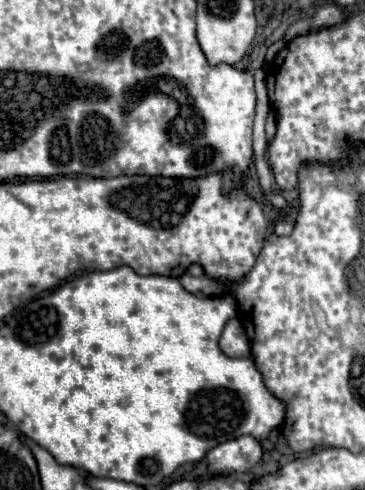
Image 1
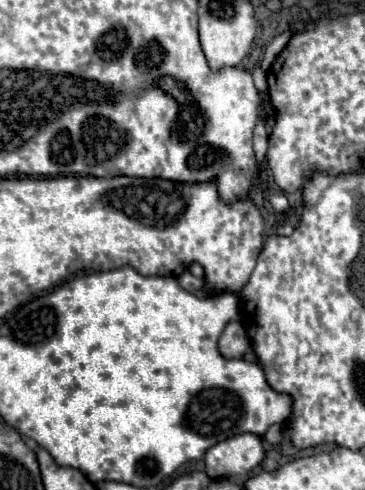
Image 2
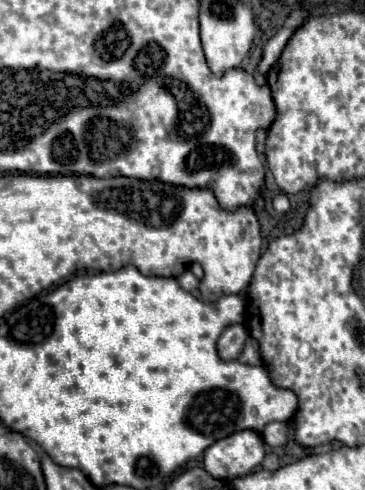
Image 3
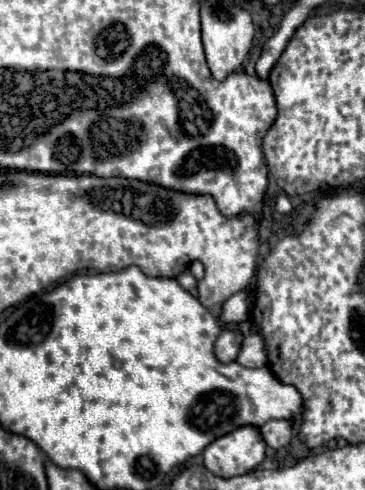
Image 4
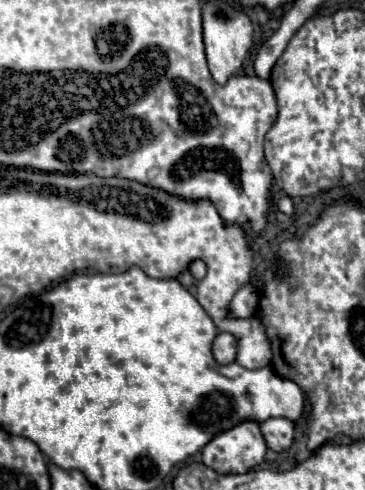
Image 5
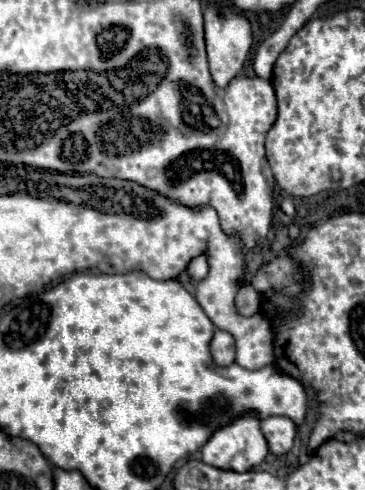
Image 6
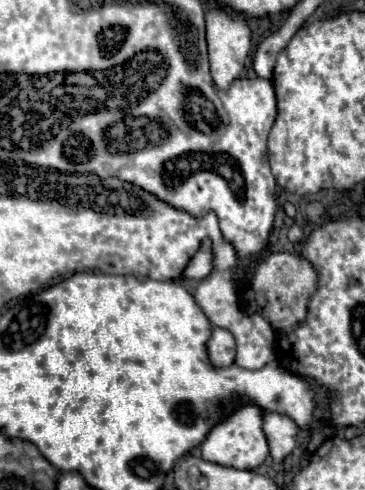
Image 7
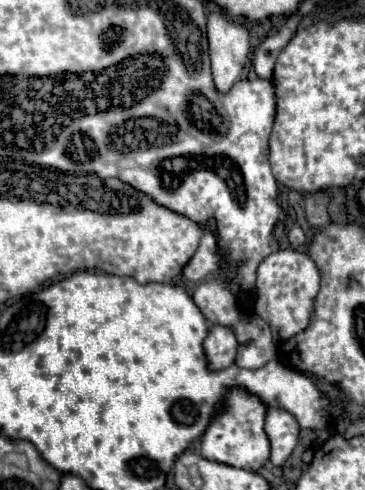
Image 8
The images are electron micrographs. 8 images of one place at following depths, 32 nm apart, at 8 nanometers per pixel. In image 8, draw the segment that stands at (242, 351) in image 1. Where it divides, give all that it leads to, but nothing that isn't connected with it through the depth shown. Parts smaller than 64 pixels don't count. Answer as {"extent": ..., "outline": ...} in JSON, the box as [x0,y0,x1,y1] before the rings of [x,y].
{"extent":[204,324,238,372],"outline":[[[212,324],[208,328],[208,336],[204,340],[204,352],[208,358],[208,370],[218,372],[234,364],[236,360],[238,340],[230,328],[220,324]]]}

